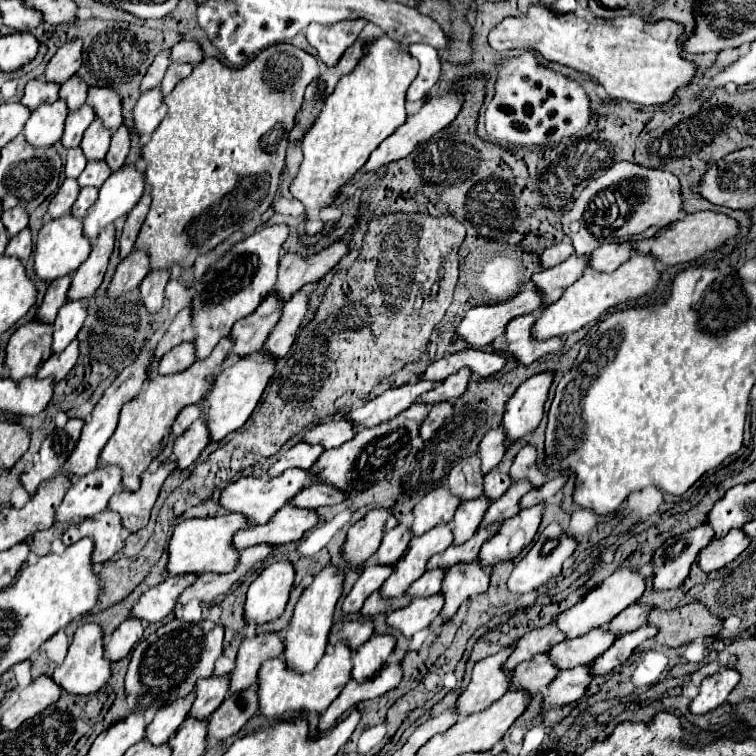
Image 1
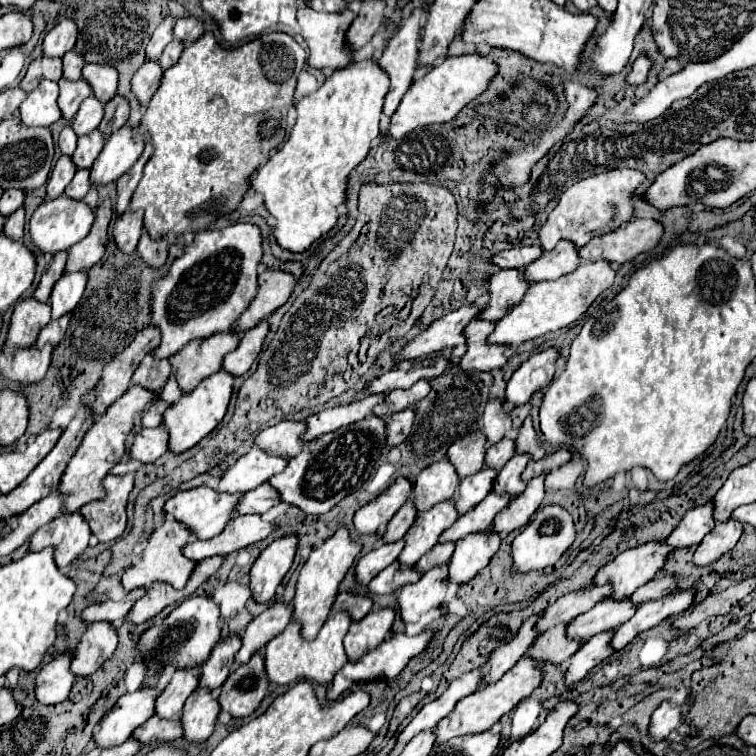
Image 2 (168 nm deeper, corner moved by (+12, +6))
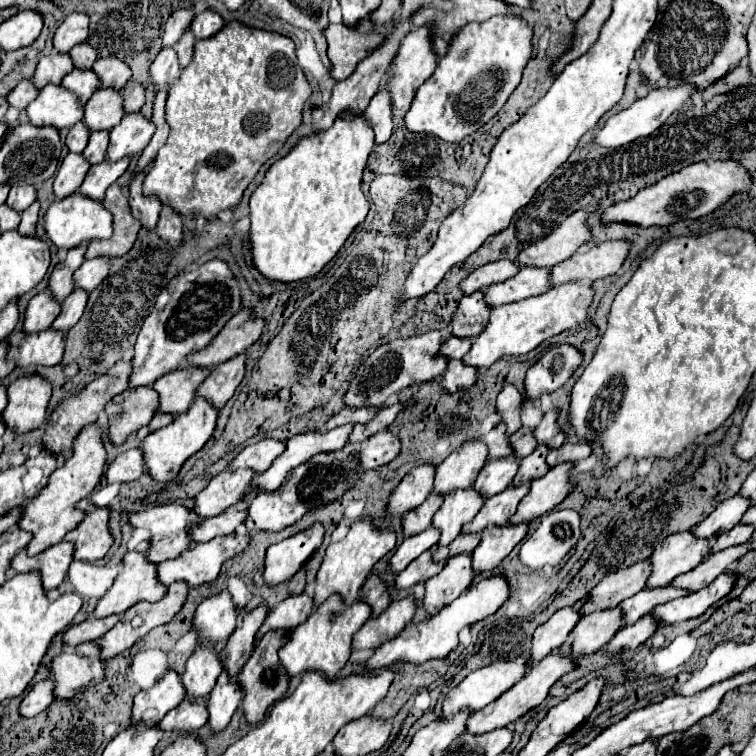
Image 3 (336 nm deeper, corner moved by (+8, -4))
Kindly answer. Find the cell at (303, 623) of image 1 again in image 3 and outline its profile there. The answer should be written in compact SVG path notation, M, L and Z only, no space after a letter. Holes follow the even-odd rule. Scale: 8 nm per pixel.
M368 518L354 522L350 526L350 532L342 540L332 542L326 550L326 556L316 574L314 606L320 608L332 594L338 594L346 606L354 604L360 598L360 588L362 588L368 572L372 570L372 566L382 556L386 556L394 546L396 546L396 534L392 530L376 530Z

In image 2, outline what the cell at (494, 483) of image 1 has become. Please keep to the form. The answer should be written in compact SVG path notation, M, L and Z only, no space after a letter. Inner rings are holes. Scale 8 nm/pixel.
M504 438L502 442L496 442L488 448L486 466L492 466L492 468L500 470L514 454L516 454L516 440L514 438Z

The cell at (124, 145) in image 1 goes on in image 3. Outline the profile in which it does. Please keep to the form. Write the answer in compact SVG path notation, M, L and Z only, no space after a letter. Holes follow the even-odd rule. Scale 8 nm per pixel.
M128 80L128 84L122 90L122 98L124 98L124 112L126 114L140 112L142 104L144 104L144 86L136 84L136 80Z

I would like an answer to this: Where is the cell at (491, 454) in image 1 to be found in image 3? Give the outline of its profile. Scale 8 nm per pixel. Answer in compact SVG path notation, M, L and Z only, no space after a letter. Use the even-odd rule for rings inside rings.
M506 384L498 394L498 402L496 402L496 412L506 424L506 436L512 436L522 426L520 406L522 406L522 394L512 384Z

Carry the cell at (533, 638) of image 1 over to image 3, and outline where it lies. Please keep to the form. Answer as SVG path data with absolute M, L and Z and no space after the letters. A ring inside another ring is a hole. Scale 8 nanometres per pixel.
M648 560L604 576L604 580L600 580L600 584L588 592L586 602L580 608L580 614L588 616L596 610L608 610L618 606L622 600L640 592L646 584L646 578L648 578Z

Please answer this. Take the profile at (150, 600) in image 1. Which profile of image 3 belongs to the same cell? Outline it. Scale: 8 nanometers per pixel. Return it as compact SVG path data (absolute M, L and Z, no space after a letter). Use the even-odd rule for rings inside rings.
M118 614L106 616L106 618L88 618L82 624L74 624L64 632L64 642L70 646L76 646L80 642L88 640L98 640L102 638L112 626L116 626L120 620Z

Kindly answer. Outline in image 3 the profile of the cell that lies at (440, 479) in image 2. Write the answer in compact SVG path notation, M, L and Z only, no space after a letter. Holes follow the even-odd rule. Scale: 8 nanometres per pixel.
M470 440L462 448L454 450L438 468L434 480L434 494L446 496L454 490L472 488L480 468L486 464L486 446L482 442Z

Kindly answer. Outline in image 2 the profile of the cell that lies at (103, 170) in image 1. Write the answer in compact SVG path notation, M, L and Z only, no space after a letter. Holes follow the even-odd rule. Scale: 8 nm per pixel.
M94 130L92 134L86 134L86 136L80 136L78 138L78 148L72 156L76 168L90 168L94 164L94 160L98 158L102 146L104 146L106 138L100 134L100 130Z

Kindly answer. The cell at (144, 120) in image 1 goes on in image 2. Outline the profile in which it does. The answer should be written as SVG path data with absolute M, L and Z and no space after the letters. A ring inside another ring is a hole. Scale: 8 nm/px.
M146 60L144 66L140 66L140 70L134 74L134 78L132 78L132 92L138 96L142 106L146 106L148 100L154 96L154 90L162 82L160 80L162 74L164 74L164 70L162 70L158 60Z

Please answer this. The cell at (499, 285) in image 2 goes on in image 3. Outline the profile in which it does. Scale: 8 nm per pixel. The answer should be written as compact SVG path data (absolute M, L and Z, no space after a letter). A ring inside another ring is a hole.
M474 292L470 296L464 296L460 300L460 308L456 310L452 318L452 332L460 338L476 338L488 324L488 316L492 312L492 306L484 298L482 292Z

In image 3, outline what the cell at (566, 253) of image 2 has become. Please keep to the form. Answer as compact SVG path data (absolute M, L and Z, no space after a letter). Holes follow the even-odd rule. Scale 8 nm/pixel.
M522 266L520 272L506 282L494 284L492 288L486 290L488 304L494 308L500 304L508 302L518 302L530 296L540 296L552 288L550 280L550 270L548 268L532 268L532 266Z

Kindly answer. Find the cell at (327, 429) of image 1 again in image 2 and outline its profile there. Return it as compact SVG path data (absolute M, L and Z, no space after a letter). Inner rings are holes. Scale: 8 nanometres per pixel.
M284 420L270 428L260 430L260 434L254 438L254 446L258 446L260 450L266 450L266 454L272 454L272 456L292 458L304 448L304 442L300 440L302 430L304 430L302 422Z

